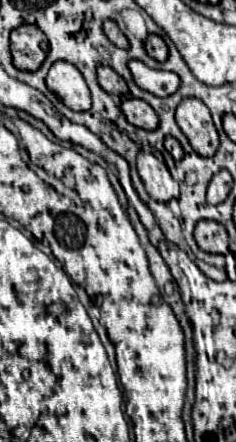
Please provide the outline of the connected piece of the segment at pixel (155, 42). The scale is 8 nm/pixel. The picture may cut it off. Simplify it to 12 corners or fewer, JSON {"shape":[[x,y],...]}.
{"shape":[[155,34],[147,38],[145,50],[153,60],[169,56],[165,40]]}

